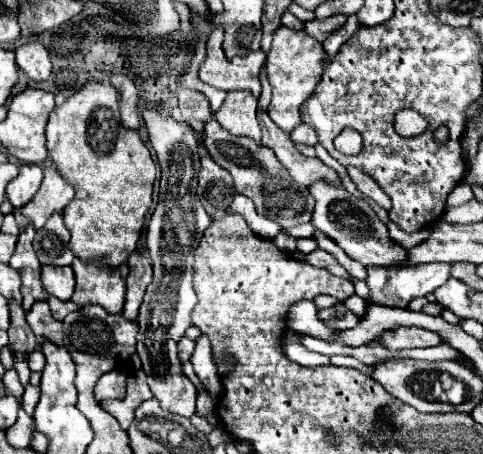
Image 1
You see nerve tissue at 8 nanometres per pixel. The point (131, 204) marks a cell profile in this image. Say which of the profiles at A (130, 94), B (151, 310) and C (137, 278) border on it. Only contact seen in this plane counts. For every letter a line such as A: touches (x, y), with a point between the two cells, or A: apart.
A: touches (119, 107)
B: touches (145, 224)
C: touches (129, 255)

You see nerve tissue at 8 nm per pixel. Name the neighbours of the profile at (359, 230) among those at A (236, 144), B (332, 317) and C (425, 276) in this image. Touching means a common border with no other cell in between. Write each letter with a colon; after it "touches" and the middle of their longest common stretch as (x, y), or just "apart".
A: touches (314, 202)
B: apart
C: touches (380, 265)

